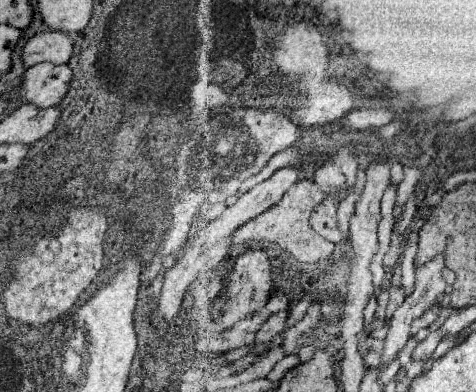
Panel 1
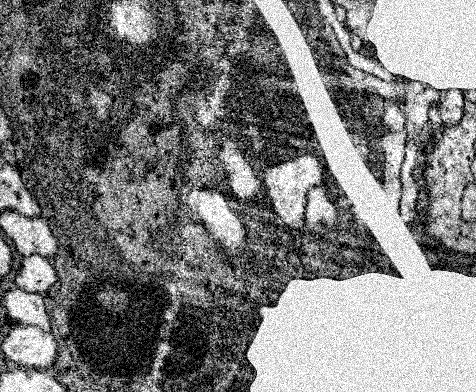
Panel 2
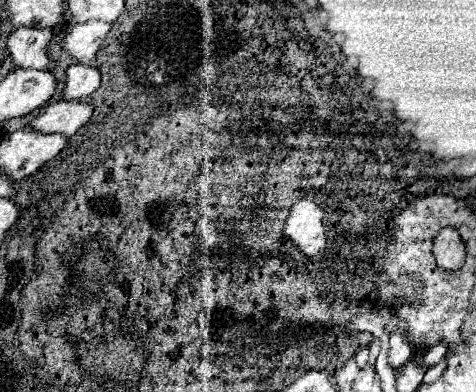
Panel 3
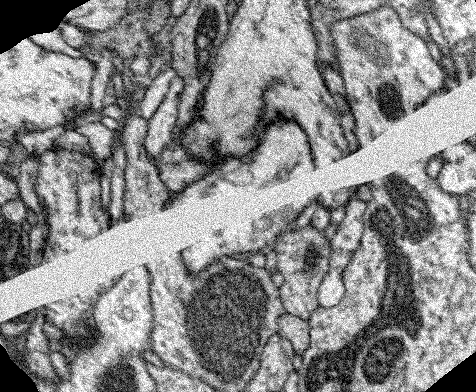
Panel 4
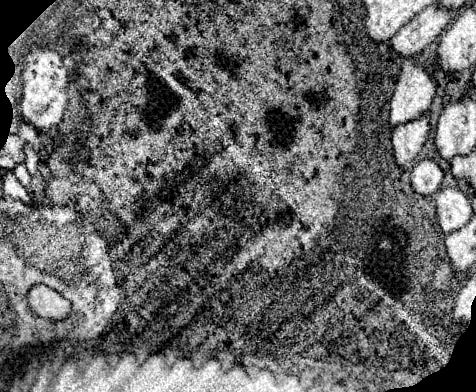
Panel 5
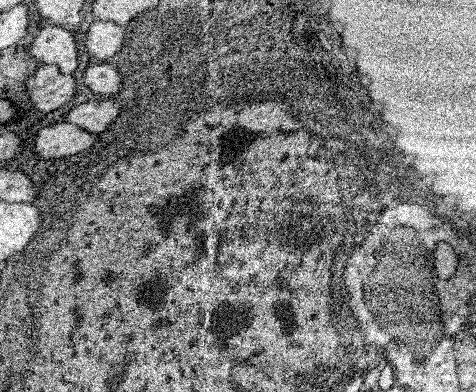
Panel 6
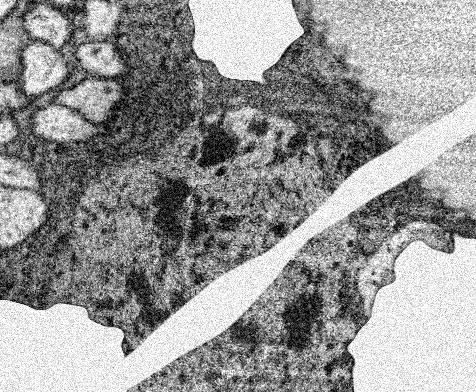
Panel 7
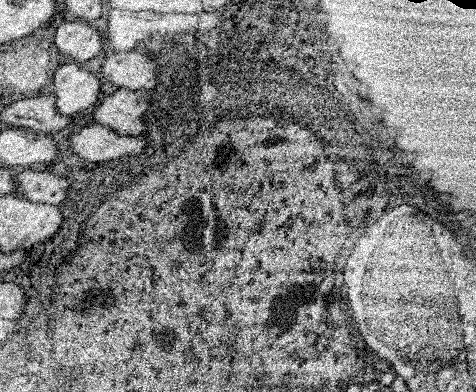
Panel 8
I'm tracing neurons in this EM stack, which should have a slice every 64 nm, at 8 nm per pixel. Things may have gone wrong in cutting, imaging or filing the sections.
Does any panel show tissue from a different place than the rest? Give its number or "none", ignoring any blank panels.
4

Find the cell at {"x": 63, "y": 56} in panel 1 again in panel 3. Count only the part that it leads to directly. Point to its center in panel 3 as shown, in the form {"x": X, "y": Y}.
{"x": 84, "y": 42}

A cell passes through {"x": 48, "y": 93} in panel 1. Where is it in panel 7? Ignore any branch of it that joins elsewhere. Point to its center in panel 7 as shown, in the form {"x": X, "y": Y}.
{"x": 99, "y": 59}

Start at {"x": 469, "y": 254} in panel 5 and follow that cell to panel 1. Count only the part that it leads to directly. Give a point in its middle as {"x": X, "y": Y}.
{"x": 67, "y": 10}

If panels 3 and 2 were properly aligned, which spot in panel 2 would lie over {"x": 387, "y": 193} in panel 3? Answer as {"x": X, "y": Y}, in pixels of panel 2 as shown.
{"x": 369, "y": 248}

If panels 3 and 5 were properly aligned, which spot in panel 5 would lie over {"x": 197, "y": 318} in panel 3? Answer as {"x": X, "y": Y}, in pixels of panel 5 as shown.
{"x": 181, "y": 81}

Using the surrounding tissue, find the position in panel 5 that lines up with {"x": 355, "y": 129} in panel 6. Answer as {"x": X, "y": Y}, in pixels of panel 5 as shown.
{"x": 199, "y": 321}

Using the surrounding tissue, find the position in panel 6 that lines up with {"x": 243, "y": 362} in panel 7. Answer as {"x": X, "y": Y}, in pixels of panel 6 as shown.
{"x": 221, "y": 351}

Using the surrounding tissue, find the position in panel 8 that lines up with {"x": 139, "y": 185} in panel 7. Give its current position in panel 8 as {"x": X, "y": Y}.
{"x": 154, "y": 197}

